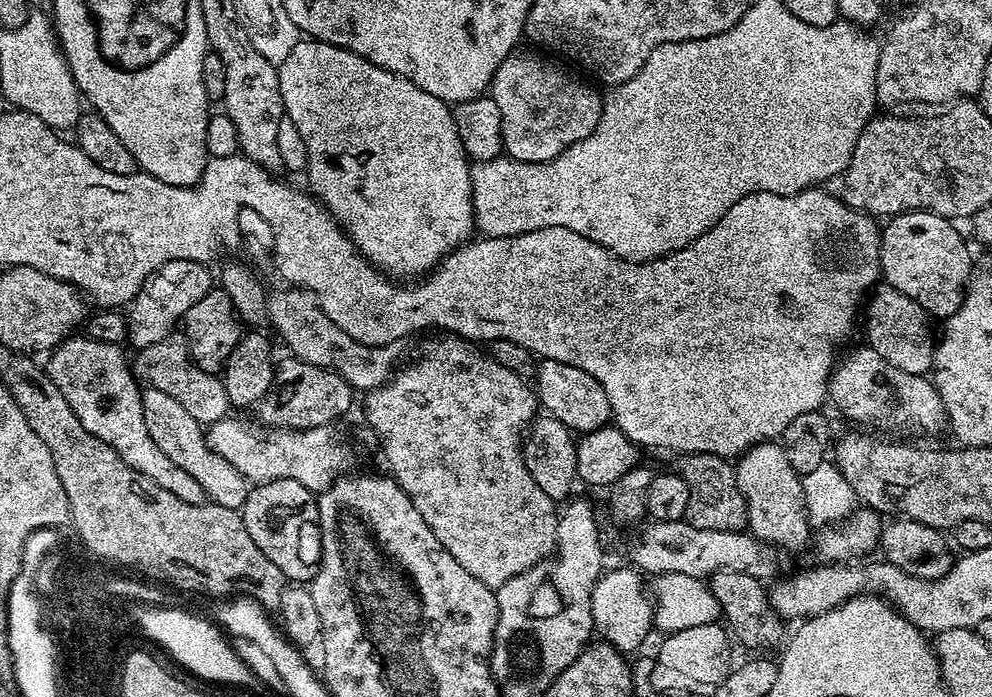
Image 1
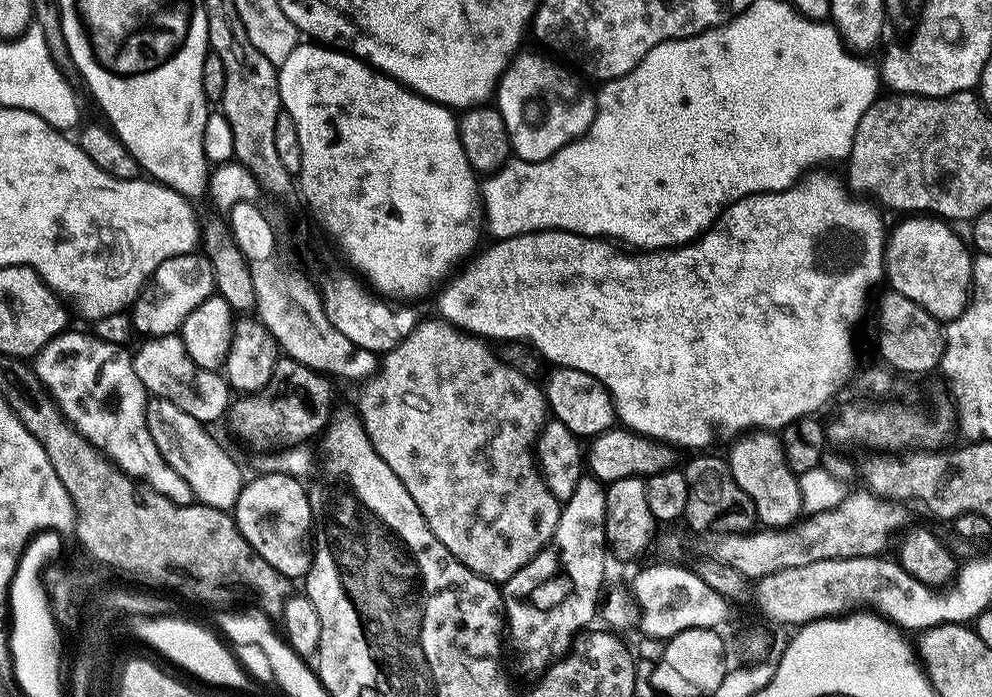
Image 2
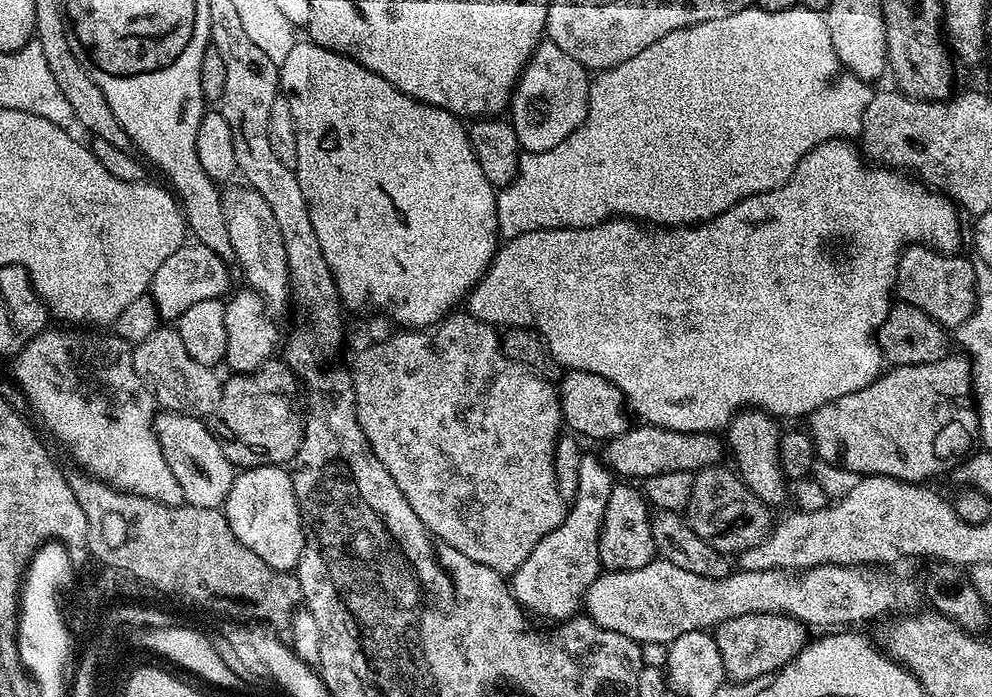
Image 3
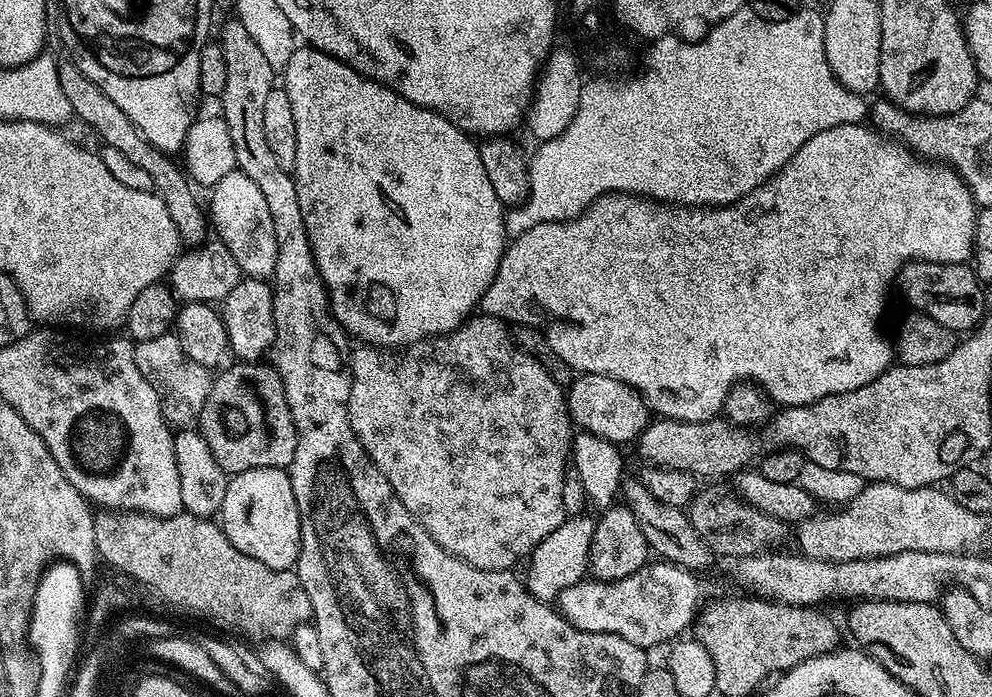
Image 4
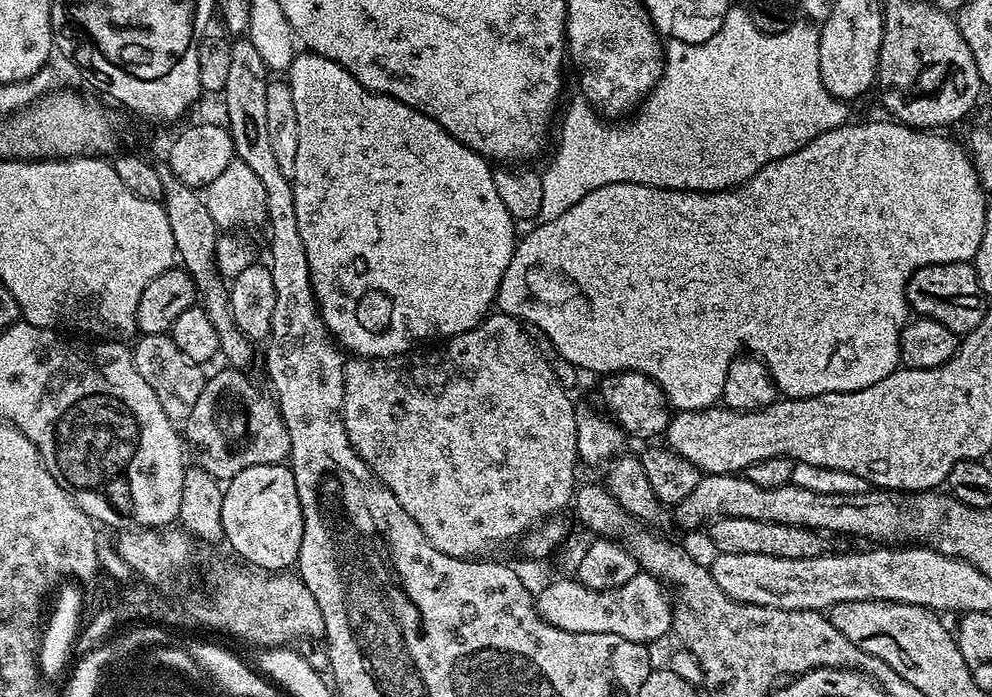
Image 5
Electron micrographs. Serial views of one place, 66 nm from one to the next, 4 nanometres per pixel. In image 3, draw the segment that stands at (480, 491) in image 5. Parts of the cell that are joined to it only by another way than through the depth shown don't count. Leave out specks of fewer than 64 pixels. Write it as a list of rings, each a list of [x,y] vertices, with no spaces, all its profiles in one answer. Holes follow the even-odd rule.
[[[449,314],[430,328],[413,328],[400,330],[389,335],[386,340],[369,343],[356,356],[356,368],[352,372],[352,385],[356,399],[356,417],[358,426],[362,426],[362,434],[366,434],[366,442],[370,442],[370,450],[390,470],[390,478],[398,485],[398,490],[410,502],[410,510],[418,514],[421,522],[441,544],[449,544],[458,554],[466,554],[474,562],[482,566],[490,566],[490,570],[501,574],[511,574],[530,558],[530,550],[550,534],[564,521],[566,502],[562,494],[558,494],[558,482],[554,474],[554,450],[556,442],[562,435],[562,417],[560,415],[560,394],[557,385],[551,380],[544,380],[534,374],[526,366],[514,362],[500,349],[500,336],[491,324],[474,318],[471,314],[456,316]]]

